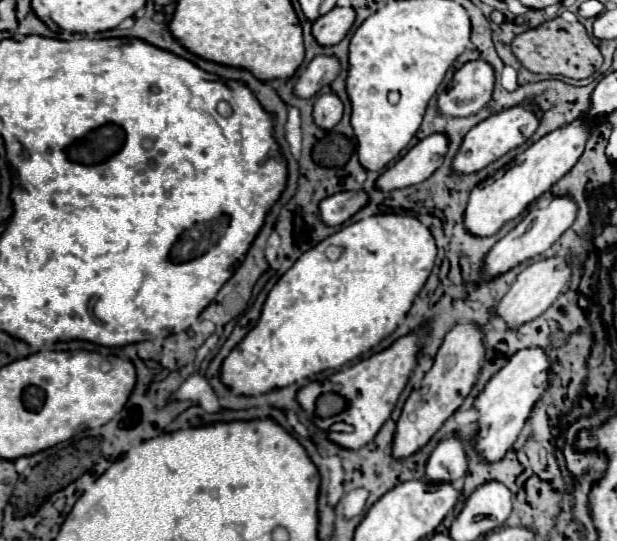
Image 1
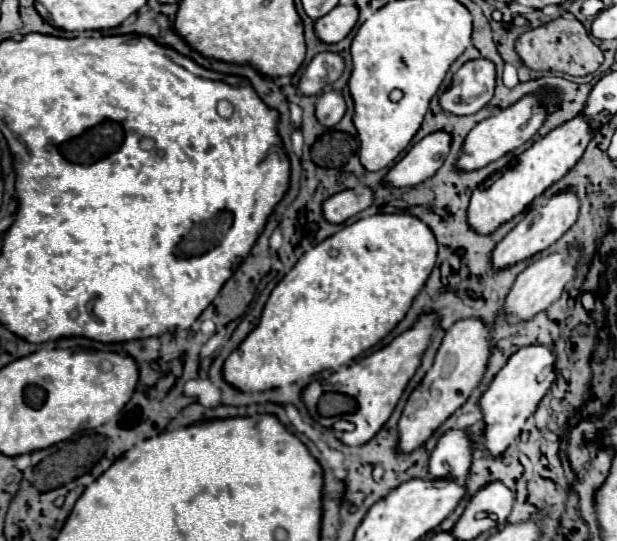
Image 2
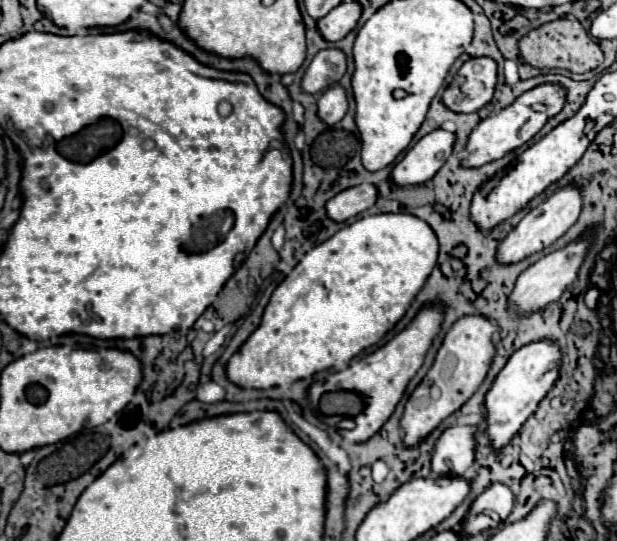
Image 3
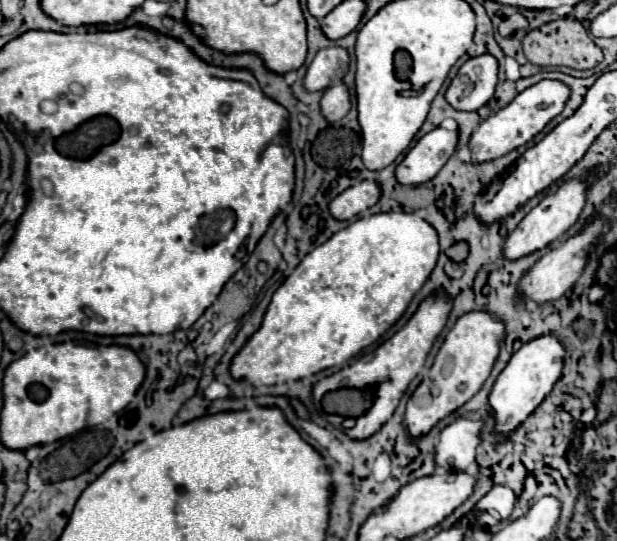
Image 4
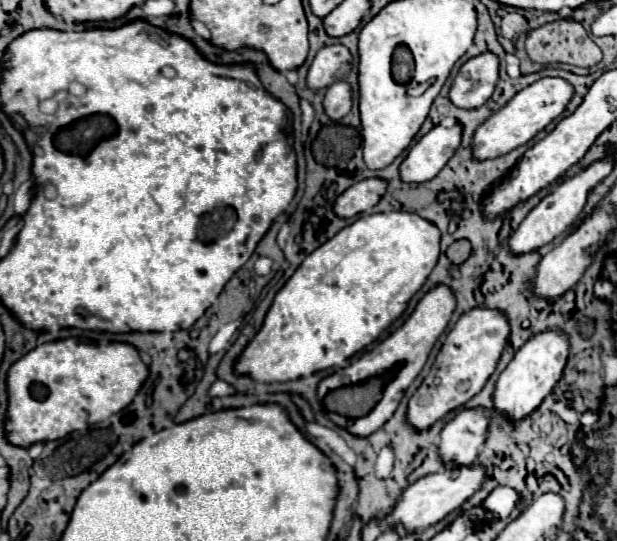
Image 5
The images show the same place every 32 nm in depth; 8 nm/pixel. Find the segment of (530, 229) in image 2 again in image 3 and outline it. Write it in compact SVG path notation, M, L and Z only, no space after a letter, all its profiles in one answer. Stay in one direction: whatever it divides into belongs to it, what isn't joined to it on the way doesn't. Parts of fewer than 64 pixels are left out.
M566 184L564 188L556 190L542 204L532 208L518 222L518 226L506 236L506 240L498 248L498 262L504 262L504 264L518 262L518 260L522 260L522 258L526 258L526 256L530 256L534 252L540 252L540 250L548 248L552 242L556 242L578 220L580 210L582 210L582 194L580 194L578 184Z

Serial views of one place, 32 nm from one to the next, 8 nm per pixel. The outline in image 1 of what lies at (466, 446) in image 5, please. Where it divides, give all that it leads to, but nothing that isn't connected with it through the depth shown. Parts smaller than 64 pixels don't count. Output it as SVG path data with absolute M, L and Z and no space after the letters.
M458 432L448 434L430 454L426 476L430 482L460 482L468 472L468 456L464 440Z

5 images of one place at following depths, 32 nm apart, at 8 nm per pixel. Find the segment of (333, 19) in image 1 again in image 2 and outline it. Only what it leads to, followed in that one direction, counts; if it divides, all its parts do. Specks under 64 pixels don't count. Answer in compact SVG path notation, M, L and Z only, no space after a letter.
M346 4L346 6L336 6L326 16L318 18L314 28L322 42L334 44L334 42L340 42L356 26L356 20L358 20L356 6Z

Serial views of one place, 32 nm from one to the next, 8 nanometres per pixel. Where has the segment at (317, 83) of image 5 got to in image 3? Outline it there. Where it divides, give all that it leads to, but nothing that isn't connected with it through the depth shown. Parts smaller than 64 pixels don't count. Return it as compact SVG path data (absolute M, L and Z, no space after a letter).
M338 48L320 50L310 62L310 66L306 68L306 74L302 78L302 90L308 94L326 90L328 86L336 84L344 76L346 66L348 60L342 50Z

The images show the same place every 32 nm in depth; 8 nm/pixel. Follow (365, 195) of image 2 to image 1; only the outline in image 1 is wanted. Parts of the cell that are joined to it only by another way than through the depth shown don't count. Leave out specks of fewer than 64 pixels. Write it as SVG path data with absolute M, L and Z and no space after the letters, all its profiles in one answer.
M338 192L320 202L320 216L328 226L338 226L364 206L368 206L366 192Z

